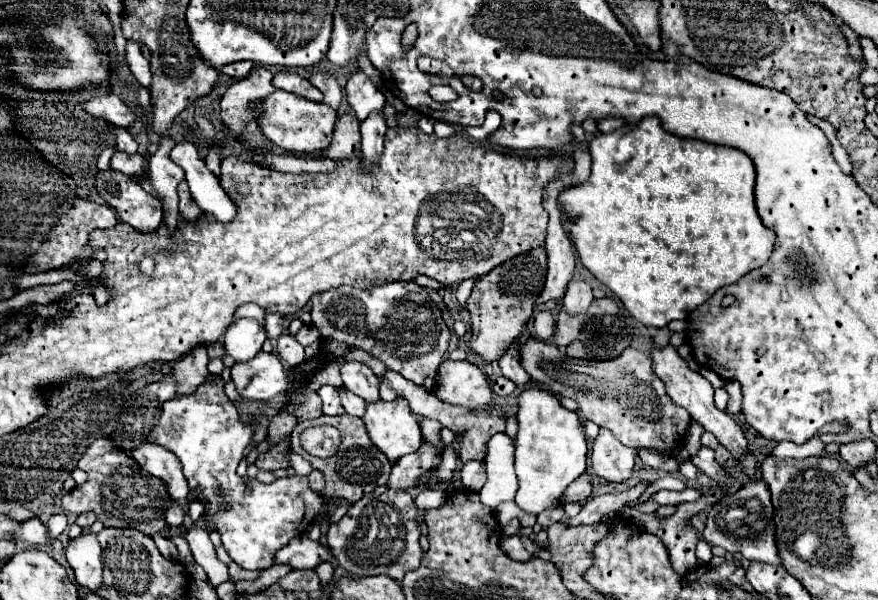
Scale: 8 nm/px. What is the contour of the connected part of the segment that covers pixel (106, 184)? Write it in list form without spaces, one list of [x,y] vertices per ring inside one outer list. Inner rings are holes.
[[[100,170],[94,176],[98,196],[116,210],[118,220],[139,232],[152,232],[162,224],[162,204],[152,198],[136,178],[114,170]]]

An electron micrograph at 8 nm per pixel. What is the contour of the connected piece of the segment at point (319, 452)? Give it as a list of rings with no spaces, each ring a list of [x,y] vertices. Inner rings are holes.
[[[314,426],[300,434],[300,442],[308,454],[318,458],[330,458],[338,450],[340,434],[332,426]]]

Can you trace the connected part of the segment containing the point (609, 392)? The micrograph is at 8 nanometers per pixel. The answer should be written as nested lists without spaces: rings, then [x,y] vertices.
[[[534,336],[526,338],[524,344],[516,338],[514,346],[520,350],[520,364],[536,384],[552,394],[576,400],[586,420],[610,430],[624,446],[672,452],[684,444],[690,414],[670,400],[662,380],[652,372],[648,354],[626,348],[616,360],[592,362],[562,358],[556,344],[536,340]]]

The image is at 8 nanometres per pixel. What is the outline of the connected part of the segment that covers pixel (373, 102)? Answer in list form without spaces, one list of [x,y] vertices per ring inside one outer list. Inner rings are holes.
[[[362,70],[352,72],[346,84],[346,98],[358,120],[364,120],[370,112],[382,110],[386,104],[384,94],[370,82],[370,78]]]

